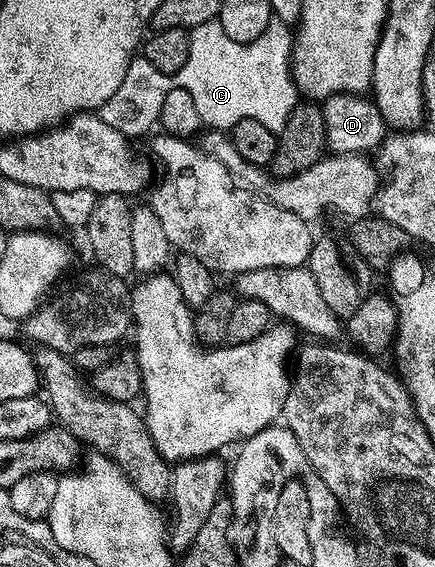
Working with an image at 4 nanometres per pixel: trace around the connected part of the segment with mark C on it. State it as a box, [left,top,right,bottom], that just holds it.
[173,18,299,133]

